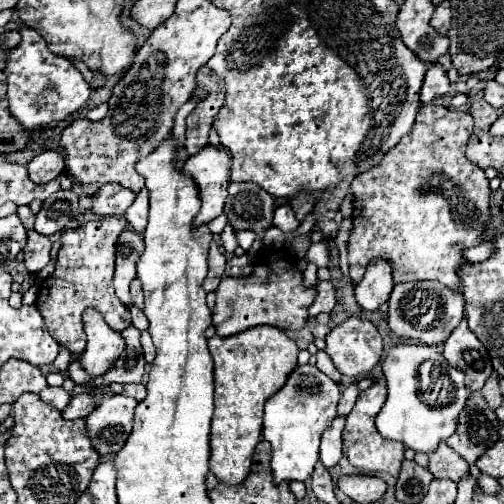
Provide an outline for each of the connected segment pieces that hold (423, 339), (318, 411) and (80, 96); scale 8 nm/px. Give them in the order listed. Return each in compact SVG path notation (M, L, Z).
M416 281L416 283L398 283L390 295L388 325L392 333L408 337L414 343L438 345L454 331L454 327L464 319L464 297L460 291L452 291L438 281Z
M298 365L286 385L264 405L264 439L272 445L272 475L276 483L310 479L318 461L322 431L332 423L340 401L338 385L314 365Z
M20 29L22 43L8 53L6 77L8 77L8 101L12 115L30 131L66 119L70 113L78 111L90 97L90 85L82 79L80 71L60 55L52 55L46 43L34 29Z

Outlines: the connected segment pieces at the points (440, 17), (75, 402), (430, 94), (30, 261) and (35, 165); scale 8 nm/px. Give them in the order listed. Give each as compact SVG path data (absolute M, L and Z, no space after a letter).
M442 1L442 3L436 7L436 11L434 11L432 19L430 19L430 25L432 25L440 35L448 35L450 21L452 21L450 5L448 5L448 1Z
M88 393L74 395L70 399L70 403L66 405L66 409L62 411L62 417L64 419L80 419L80 417L84 419L94 411L94 407L96 407L96 397L94 395L88 395Z
M434 63L426 71L426 77L424 77L424 83L422 83L422 91L420 91L420 101L426 105L432 99L444 97L448 93L448 89L450 89L450 81L446 77L444 67L440 63Z
M28 231L28 243L24 247L24 265L30 273L38 273L50 261L52 241L36 231Z
M44 151L28 163L28 173L34 183L48 183L64 171L64 157L58 151Z

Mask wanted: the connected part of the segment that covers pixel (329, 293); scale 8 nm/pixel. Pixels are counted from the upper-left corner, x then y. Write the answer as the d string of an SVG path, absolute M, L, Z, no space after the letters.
M318 281L316 283L316 301L308 307L308 313L312 317L320 315L320 313L332 313L332 309L336 307L336 291L334 285L330 281Z

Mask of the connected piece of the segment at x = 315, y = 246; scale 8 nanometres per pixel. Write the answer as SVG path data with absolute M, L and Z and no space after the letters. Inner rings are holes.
M324 237L320 243L312 243L312 247L308 249L306 259L316 263L318 267L328 267L328 261L330 261L330 241L332 239Z

